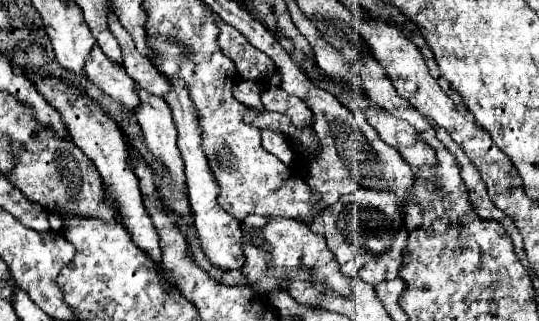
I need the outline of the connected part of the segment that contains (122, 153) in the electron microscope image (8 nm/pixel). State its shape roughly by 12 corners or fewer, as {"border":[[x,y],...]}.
{"border":[[25,75],[115,191],[121,221],[161,267],[159,235],[121,129],[79,87]]}

